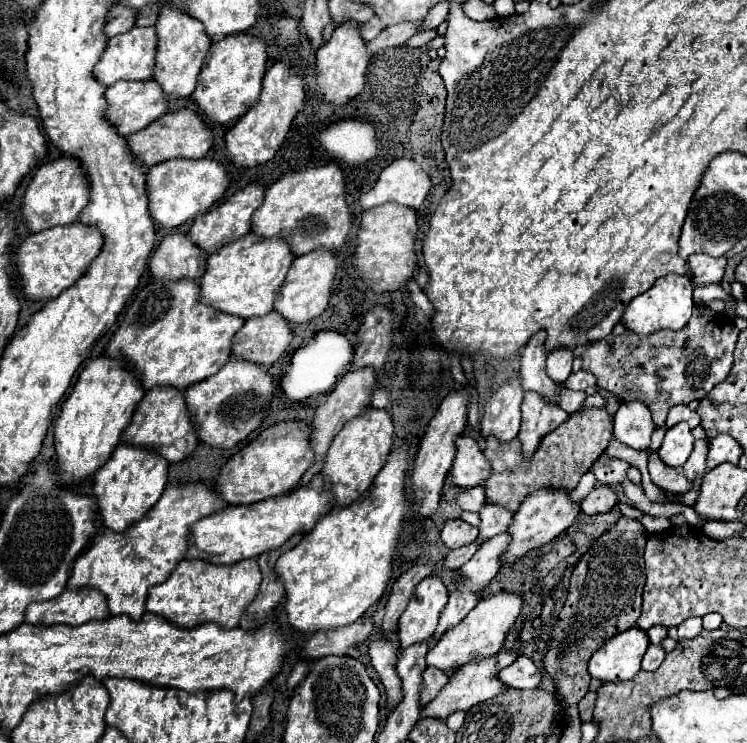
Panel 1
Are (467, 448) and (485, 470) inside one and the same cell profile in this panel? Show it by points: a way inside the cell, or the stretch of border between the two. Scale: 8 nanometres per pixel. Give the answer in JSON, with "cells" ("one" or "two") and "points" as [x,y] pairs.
{"cells":"one","points":[[472,466],[484,473]]}

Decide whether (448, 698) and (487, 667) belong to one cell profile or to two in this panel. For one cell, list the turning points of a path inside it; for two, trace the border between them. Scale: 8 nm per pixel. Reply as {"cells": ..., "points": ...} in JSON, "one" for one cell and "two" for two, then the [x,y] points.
{"cells":"one","points":[[450,696],[468,692]]}

